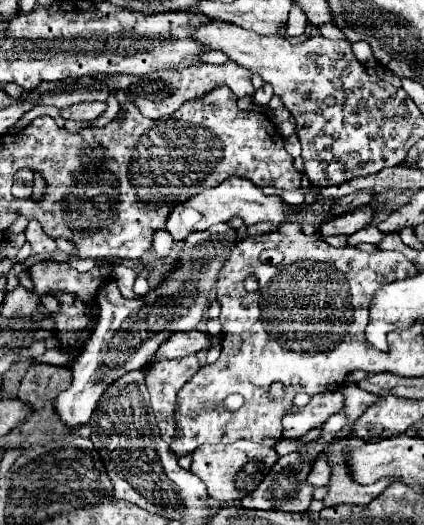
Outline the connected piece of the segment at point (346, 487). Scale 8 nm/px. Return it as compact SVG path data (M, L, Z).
M329 446L325 448L325 454L329 456L331 464L331 482L329 492L323 498L325 506L337 506L337 504L369 504L373 498L377 498L389 484L391 478L381 478L381 482L375 482L371 486L361 486L359 482L353 482L353 476L349 476L349 464L345 462L345 452L341 446Z

